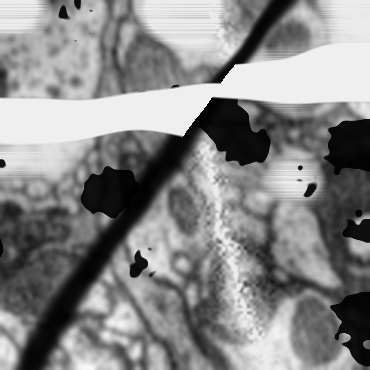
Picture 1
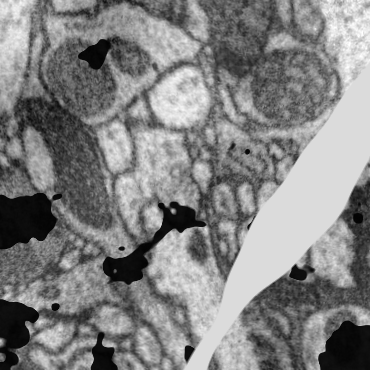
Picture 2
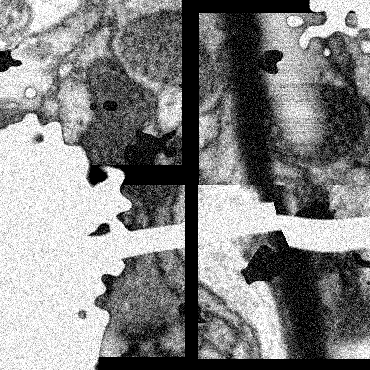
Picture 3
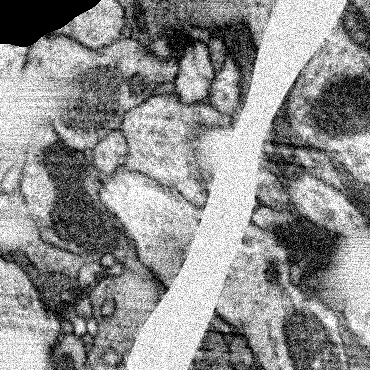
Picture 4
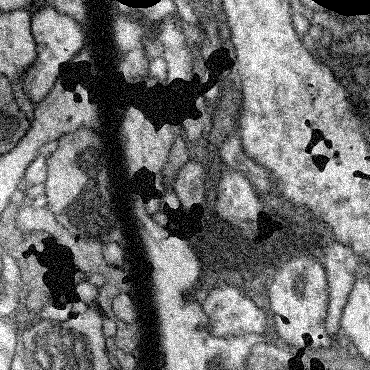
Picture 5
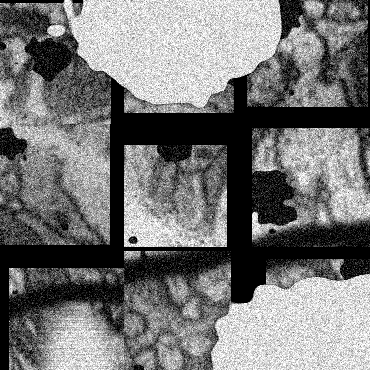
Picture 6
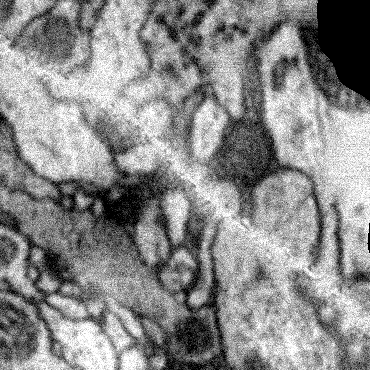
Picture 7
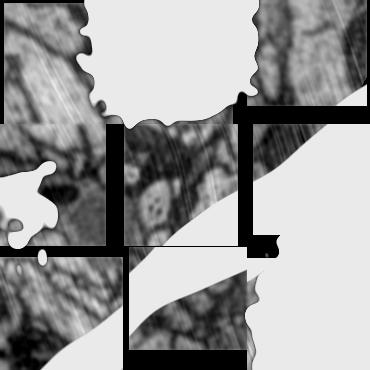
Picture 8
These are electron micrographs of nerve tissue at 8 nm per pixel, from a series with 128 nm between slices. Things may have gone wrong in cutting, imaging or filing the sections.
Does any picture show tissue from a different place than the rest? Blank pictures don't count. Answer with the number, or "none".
none

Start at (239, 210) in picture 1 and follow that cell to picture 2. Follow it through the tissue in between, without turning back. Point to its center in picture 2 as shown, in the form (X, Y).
(222, 195)

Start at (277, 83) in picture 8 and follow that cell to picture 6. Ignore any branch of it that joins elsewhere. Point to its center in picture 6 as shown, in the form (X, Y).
(265, 159)

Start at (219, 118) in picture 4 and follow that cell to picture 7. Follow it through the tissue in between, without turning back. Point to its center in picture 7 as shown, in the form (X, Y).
(118, 57)

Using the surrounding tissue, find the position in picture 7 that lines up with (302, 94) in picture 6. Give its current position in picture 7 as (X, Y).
(262, 57)

